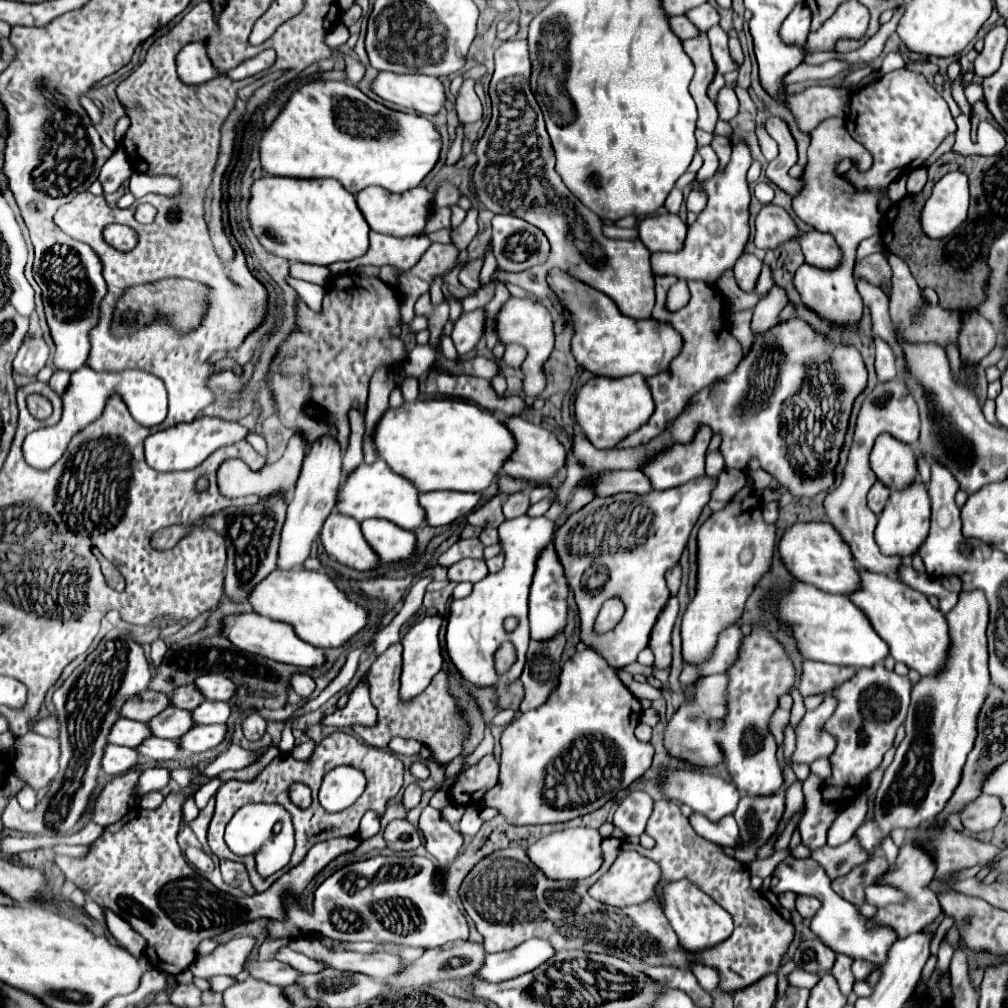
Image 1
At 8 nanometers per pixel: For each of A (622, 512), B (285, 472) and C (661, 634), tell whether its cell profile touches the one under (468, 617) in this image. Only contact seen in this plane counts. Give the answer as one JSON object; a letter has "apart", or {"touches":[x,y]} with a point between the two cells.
{"A":{"touches":[553,534]},"B":"apart","C":"apart"}

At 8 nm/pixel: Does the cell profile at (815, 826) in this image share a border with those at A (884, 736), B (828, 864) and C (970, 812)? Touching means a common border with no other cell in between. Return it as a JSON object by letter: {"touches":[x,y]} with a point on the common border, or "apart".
{"A":{"touches":[826,801]},"B":{"touches":[818,847]},"C":"apart"}

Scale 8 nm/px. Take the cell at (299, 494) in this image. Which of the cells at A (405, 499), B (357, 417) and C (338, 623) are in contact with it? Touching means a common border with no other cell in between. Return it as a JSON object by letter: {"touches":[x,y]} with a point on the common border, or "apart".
{"A":{"touches":[337,492]},"B":{"touches":[341,464]},"C":{"touches":[289,568]}}

